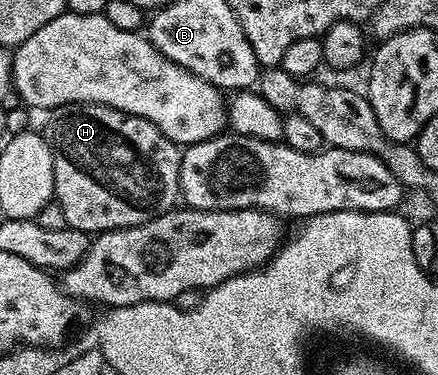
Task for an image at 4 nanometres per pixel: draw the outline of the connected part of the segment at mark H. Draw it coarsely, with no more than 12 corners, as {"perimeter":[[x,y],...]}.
{"perimeter":[[106,105],[49,121],[53,196],[90,235],[178,204],[182,150]]}

